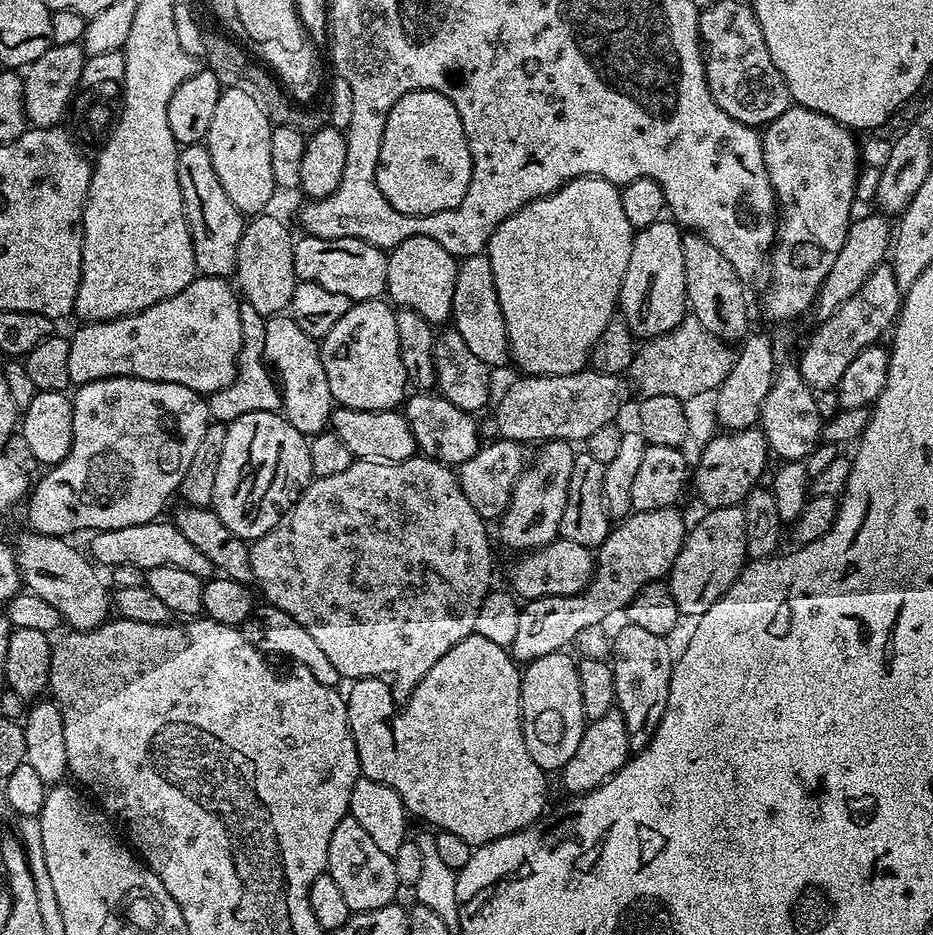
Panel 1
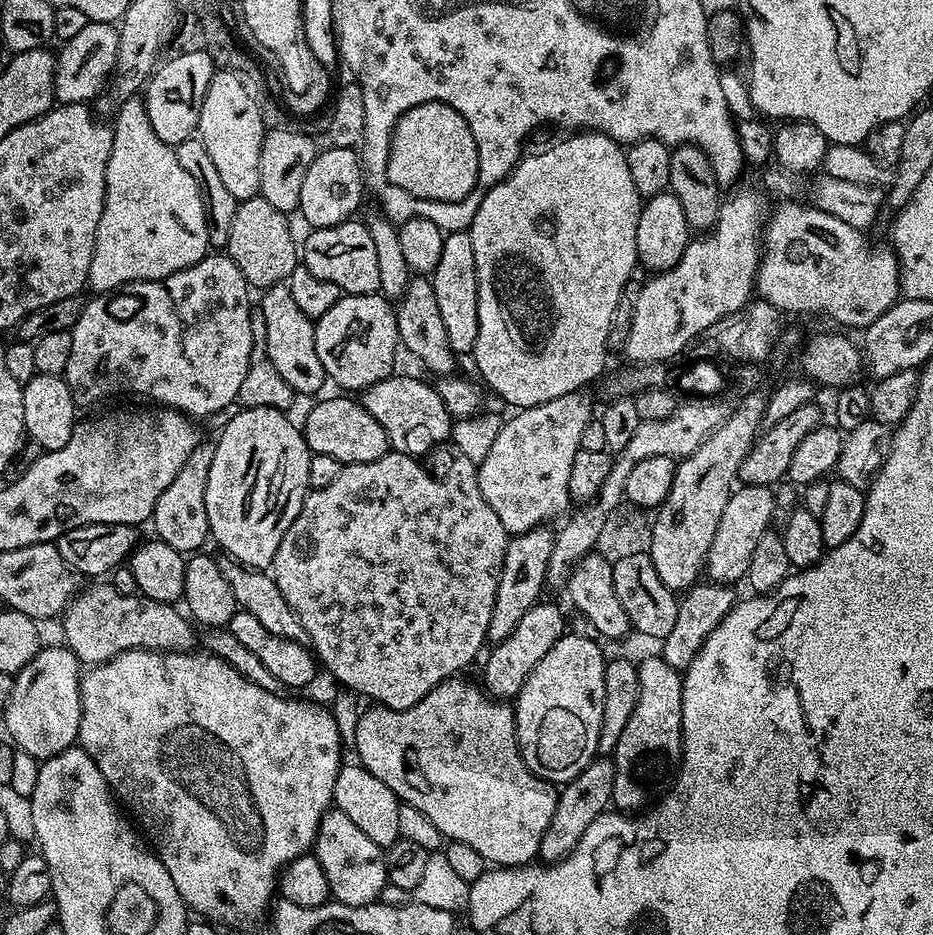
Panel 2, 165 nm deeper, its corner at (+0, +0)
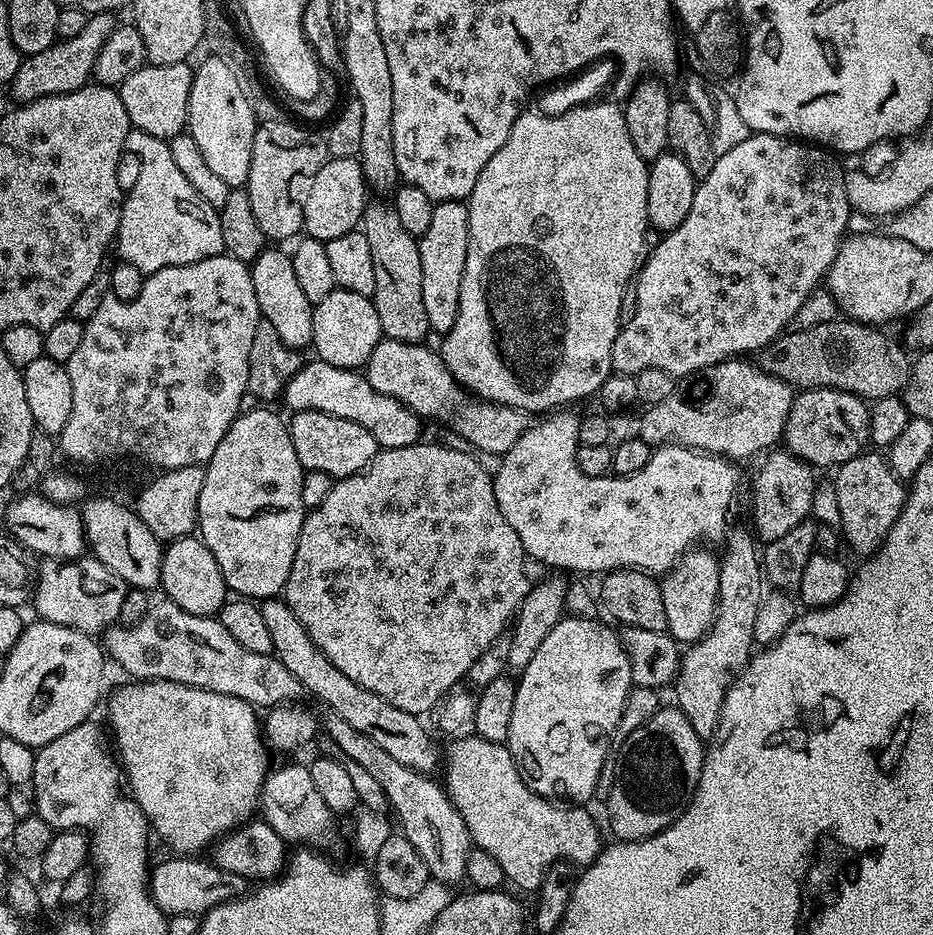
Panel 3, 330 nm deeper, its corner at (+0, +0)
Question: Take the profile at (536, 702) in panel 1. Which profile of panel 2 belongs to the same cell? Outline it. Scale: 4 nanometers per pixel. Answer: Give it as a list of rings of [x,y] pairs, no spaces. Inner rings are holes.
[[[565,634],[530,670],[520,693],[514,697],[516,740],[526,766],[553,786],[569,784],[590,761],[597,759],[604,705],[606,655],[590,638]]]

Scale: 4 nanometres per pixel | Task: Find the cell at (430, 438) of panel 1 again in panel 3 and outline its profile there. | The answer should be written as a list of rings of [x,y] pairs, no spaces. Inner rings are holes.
[[[319,358],[309,359],[304,367],[298,370],[298,374],[290,378],[290,382],[284,387],[282,404],[285,404],[292,414],[314,410],[322,414],[334,414],[334,418],[350,418],[350,422],[366,426],[366,430],[374,434],[381,449],[410,446],[421,439],[422,420],[415,412],[402,402],[390,398],[390,394],[374,390],[367,375],[361,374],[357,369],[330,366],[330,362]]]

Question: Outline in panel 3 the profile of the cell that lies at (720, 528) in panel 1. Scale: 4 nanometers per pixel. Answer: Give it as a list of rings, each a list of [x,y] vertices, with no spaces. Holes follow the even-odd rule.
[[[787,450],[769,451],[763,460],[764,465],[757,470],[756,481],[752,484],[751,527],[755,535],[767,545],[788,533],[791,527],[798,526],[798,522],[811,517],[818,480],[817,477],[812,477],[814,469],[811,464],[799,460]]]

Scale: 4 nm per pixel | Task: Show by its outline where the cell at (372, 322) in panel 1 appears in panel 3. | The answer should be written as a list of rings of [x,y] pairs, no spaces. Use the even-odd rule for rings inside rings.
[[[336,287],[312,309],[311,347],[316,348],[315,355],[330,362],[330,366],[363,369],[370,354],[374,354],[374,350],[380,345],[381,339],[378,310],[374,310],[369,297]]]

